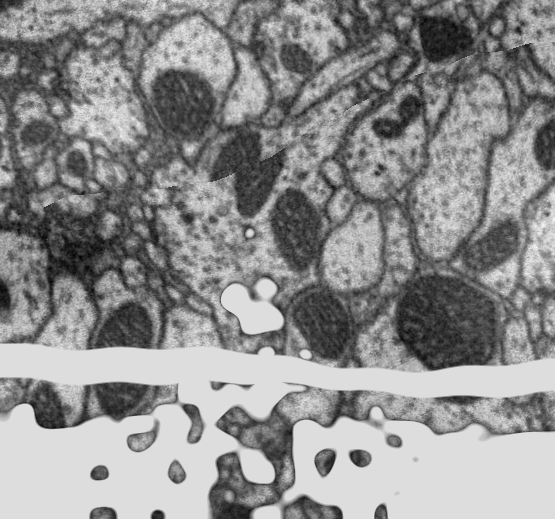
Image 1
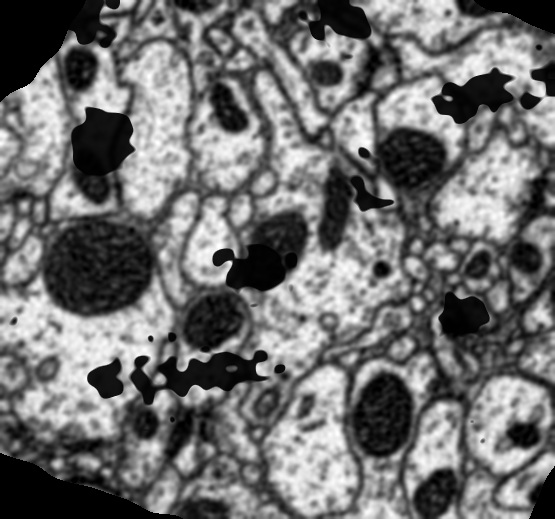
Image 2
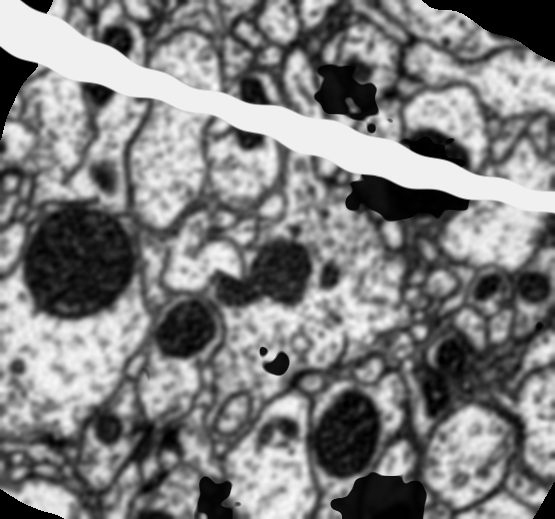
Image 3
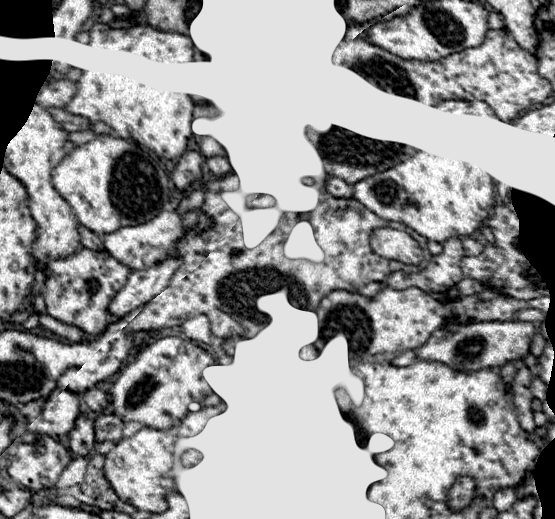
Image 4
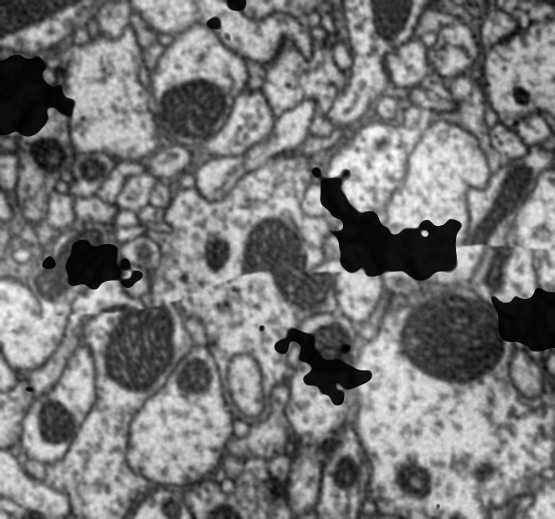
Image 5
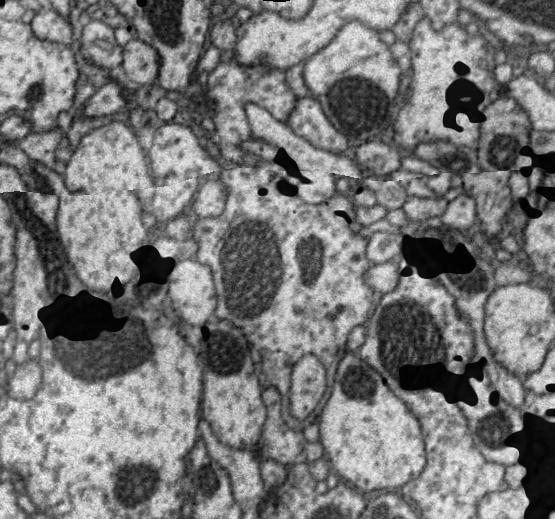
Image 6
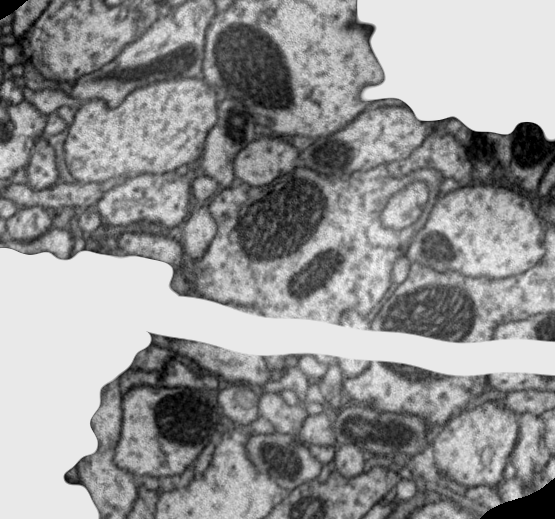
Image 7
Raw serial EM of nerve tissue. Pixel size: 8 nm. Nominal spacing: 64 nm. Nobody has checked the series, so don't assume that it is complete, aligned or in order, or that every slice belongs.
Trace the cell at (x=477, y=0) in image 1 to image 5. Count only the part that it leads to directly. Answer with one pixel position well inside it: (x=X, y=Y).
(x=497, y=24)

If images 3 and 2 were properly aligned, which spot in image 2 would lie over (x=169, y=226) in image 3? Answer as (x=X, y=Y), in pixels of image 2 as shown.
(x=158, y=217)

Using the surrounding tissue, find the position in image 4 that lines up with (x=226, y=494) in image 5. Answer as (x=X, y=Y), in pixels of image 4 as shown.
(x=500, y=246)

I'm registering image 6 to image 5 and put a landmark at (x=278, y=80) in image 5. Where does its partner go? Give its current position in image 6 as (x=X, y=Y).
(x=276, y=77)

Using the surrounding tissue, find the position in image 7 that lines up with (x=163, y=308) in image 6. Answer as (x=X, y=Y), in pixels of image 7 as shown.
(x=261, y=134)

